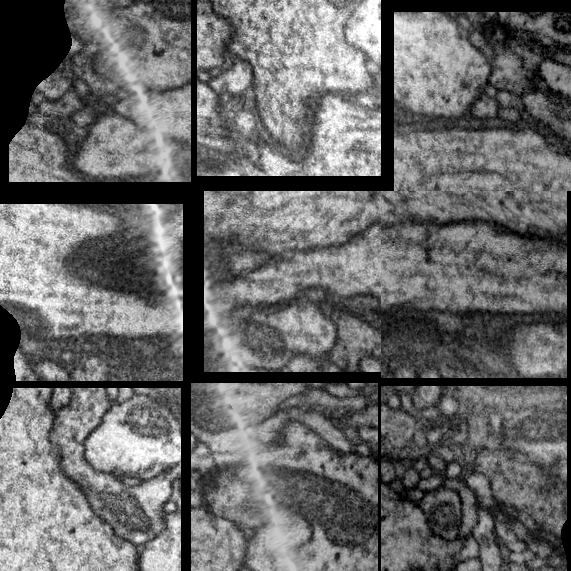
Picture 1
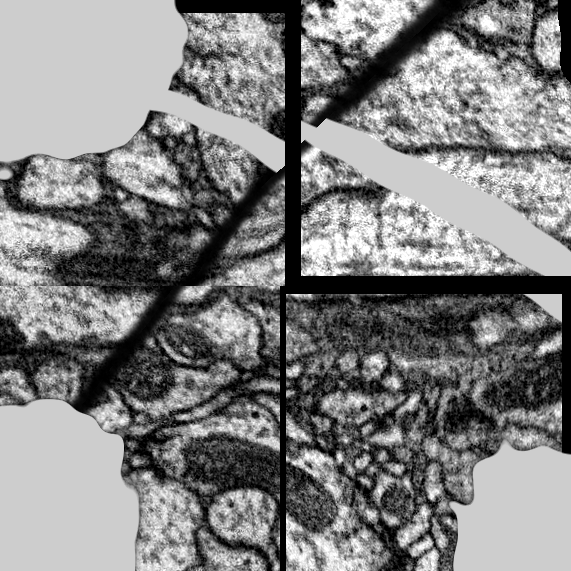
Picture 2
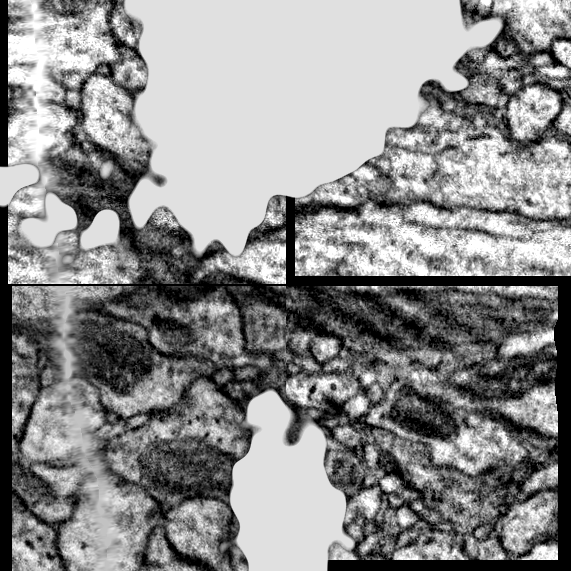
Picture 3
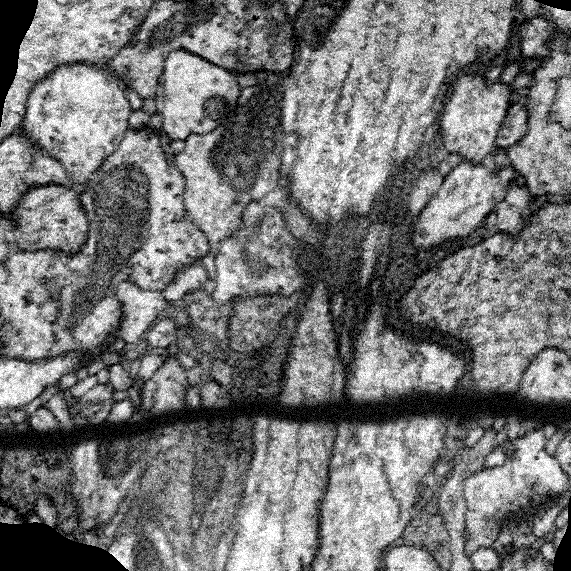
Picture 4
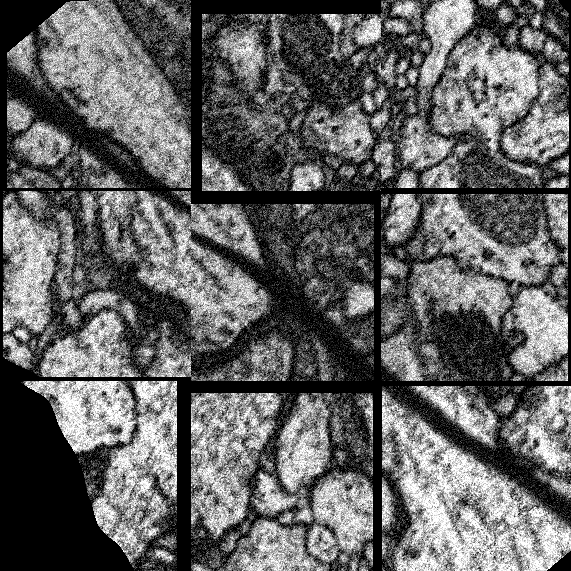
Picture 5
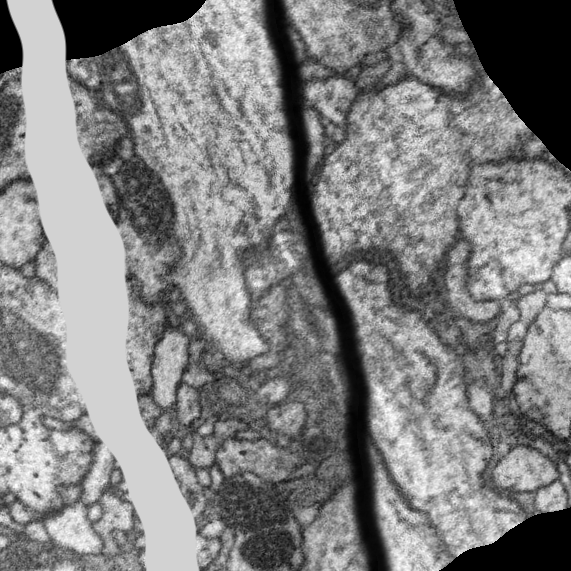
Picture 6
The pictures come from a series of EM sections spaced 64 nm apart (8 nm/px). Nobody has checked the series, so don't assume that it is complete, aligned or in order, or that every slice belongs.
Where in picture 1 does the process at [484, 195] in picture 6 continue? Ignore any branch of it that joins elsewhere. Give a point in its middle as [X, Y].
[426, 63]

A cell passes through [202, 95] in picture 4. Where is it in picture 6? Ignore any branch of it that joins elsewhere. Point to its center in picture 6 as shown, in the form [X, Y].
[18, 220]

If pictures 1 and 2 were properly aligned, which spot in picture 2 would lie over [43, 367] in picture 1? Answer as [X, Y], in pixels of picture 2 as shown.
[10, 374]

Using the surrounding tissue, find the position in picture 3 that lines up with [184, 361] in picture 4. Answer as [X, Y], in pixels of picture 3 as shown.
[291, 375]

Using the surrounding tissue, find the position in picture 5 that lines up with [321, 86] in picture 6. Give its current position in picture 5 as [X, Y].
[285, 509]

